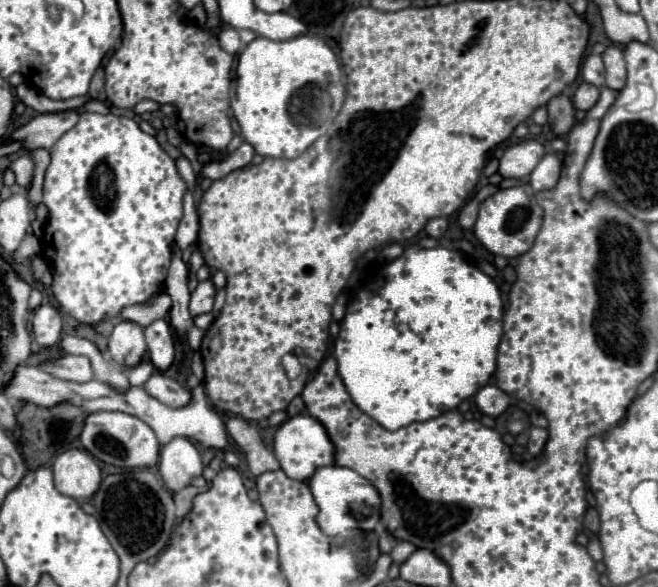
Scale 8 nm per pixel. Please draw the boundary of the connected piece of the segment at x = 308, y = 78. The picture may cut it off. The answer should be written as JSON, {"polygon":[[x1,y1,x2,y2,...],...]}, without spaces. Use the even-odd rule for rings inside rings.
{"polygon":[[297,35,287,41,271,41,255,37,239,55,235,81,231,89,231,109,241,127,241,135,263,157,299,157,315,139,327,133,345,99,345,85,341,83,341,65,329,45,315,35]]}

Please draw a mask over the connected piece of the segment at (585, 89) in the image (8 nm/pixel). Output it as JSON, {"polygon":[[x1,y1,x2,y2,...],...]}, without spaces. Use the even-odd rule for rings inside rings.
{"polygon":[[581,83,579,89,575,91,573,103,577,109,589,111,599,101,599,95,601,95,601,89,597,89,595,85,589,85,589,83]]}

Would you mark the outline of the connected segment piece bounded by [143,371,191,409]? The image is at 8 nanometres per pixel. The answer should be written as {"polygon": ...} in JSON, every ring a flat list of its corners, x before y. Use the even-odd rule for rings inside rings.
{"polygon":[[159,371,151,375,151,379,143,385,143,389,151,397,159,399,161,403,165,403,165,405,169,405,173,409,181,407,181,405,187,405,189,397,191,397,189,391,177,383,177,379,169,377,165,373,159,373]]}

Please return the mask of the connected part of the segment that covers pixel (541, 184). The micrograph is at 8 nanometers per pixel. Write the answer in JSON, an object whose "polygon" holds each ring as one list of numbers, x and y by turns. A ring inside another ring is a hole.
{"polygon":[[547,153,529,175,529,185,533,187,533,191,551,189,559,179,559,171,561,171,561,159,555,153]]}

